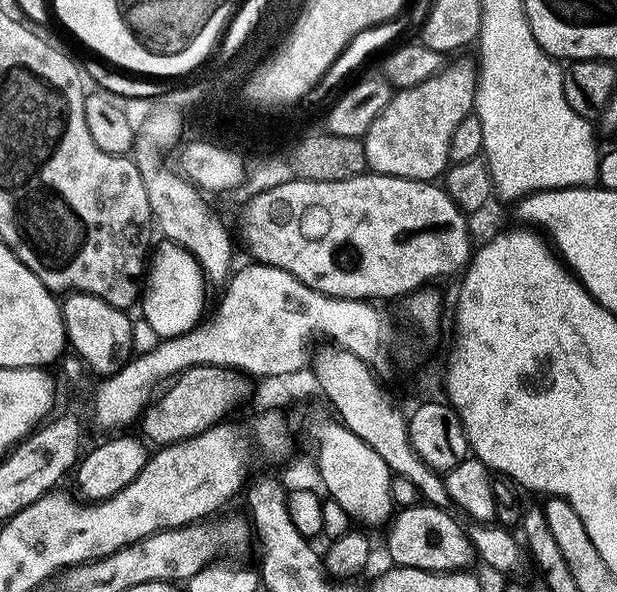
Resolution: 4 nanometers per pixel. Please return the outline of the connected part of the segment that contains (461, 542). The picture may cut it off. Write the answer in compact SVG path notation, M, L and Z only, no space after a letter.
M415 506L397 511L387 529L387 532L389 531L388 556L393 560L391 563L398 568L413 568L423 572L451 572L471 569L473 567L471 564L477 563L478 560L476 548L472 544L465 526L463 528L451 514L451 511L431 506Z

